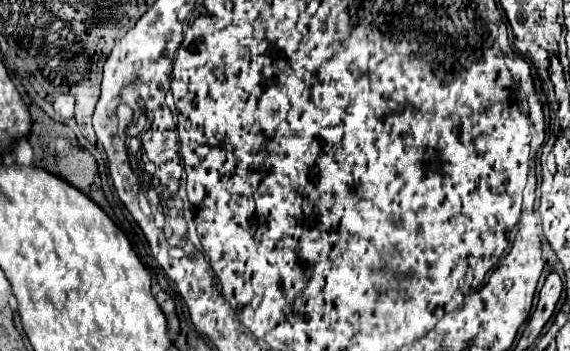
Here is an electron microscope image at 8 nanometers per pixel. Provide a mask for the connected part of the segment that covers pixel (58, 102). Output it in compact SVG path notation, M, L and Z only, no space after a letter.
M60 94L53 102L53 108L63 119L73 117L73 96L70 94Z

